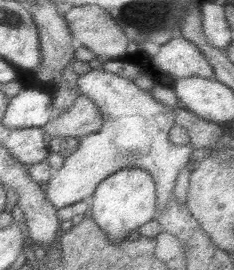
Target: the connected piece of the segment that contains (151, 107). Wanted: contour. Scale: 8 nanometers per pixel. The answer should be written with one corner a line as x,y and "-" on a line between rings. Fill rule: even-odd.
92,69
78,77
78,93
90,97
102,113
102,127
88,137
82,137
78,149
68,155
62,163
62,169
54,171
48,187
44,189
44,201
54,207
54,211
70,207
78,201
86,201
94,195
100,181
112,173
128,167
138,167
150,173
156,185
156,211
164,211
172,199
176,175
186,167
188,155
194,151
192,145
174,145
168,139
170,129
174,127
174,113
170,107
164,107
150,97
148,91
138,89
130,79

